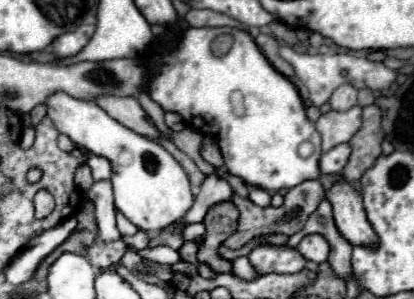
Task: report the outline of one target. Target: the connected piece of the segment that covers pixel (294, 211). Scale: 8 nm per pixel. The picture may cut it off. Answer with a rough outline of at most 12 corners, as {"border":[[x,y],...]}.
{"border":[[318,179],[292,187],[282,207],[260,209],[234,195],[238,229],[224,243],[294,235],[326,197]]}

